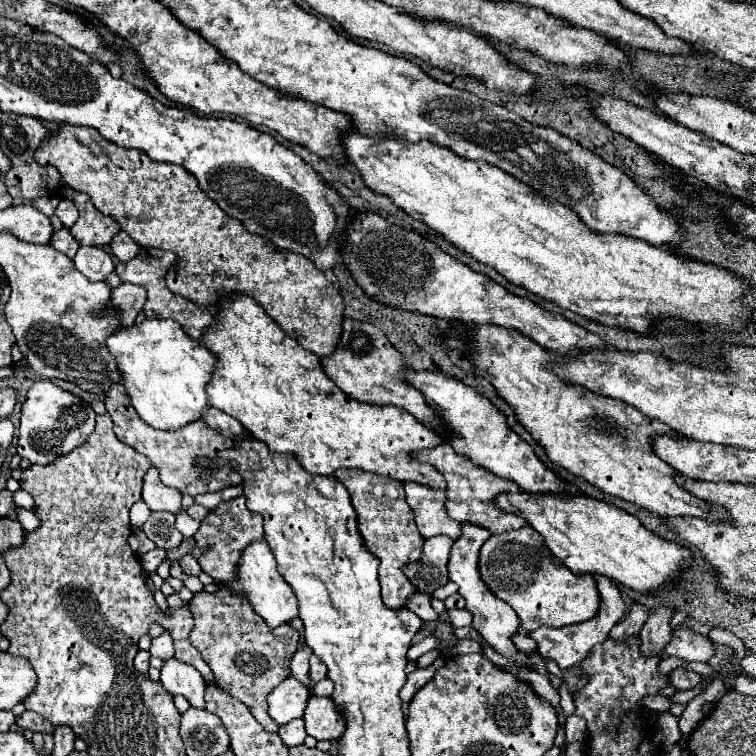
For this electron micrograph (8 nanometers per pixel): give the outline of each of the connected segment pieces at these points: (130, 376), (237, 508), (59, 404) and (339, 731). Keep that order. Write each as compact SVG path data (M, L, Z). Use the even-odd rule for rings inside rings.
M147 318L141 324L119 328L107 338L107 348L115 356L121 382L131 398L133 408L137 410L139 418L147 422L149 426L159 428L159 430L177 430L189 422L199 420L201 412L209 406L205 386L211 378L215 358L197 340L191 340L175 320L149 320Z
M239 496L235 500L221 502L201 520L201 528L195 534L197 546L193 554L199 558L203 572L207 572L215 582L227 582L235 578L239 556L253 540L263 540L263 518L245 506L245 496Z
M39 380L29 388L27 400L23 402L21 408L17 454L33 464L49 464L55 458L81 446L93 432L93 428L95 428L95 412L89 402L81 400L73 392L63 390L61 386L49 380Z
M311 696L303 720L307 734L317 740L339 740L347 728L347 720L327 696Z

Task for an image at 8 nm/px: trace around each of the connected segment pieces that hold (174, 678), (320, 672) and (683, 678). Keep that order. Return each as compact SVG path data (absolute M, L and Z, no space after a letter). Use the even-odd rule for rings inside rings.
M175 658L167 660L165 666L161 668L161 684L169 694L185 696L191 706L197 706L197 708L205 706L203 694L207 684L203 676L189 664L177 662Z
M311 656L311 670L309 670L309 676L315 680L315 682L319 682L321 678L325 678L327 676L327 666L323 666L323 662L319 662L319 658L315 658L315 656Z
M675 668L671 674L669 674L669 678L671 678L671 684L675 686L675 688L679 688L679 690L687 690L687 688L693 688L693 686L697 686L699 682L701 682L701 676L699 674L695 674L695 672L687 672L685 668Z

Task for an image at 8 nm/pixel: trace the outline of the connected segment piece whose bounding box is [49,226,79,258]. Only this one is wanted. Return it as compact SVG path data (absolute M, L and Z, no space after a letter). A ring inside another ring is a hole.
M63 226L61 230L55 230L53 236L51 236L51 242L49 242L49 244L51 244L55 250L63 252L65 256L69 256L69 258L73 258L75 252L77 252L77 248L79 248L77 240L71 236L71 232L69 232L67 226Z

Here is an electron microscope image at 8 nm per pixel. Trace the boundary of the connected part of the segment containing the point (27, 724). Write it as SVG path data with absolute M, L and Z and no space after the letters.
M23 712L19 718L17 718L17 724L23 728L23 730L37 730L37 732L53 732L53 726L51 722L47 722L45 718L41 718L37 712Z

